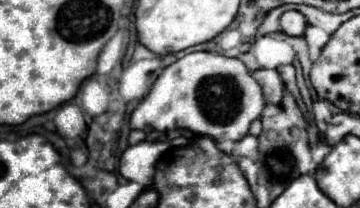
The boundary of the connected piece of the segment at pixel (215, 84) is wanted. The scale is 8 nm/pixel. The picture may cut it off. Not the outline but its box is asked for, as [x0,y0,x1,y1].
[130,52,264,142]

